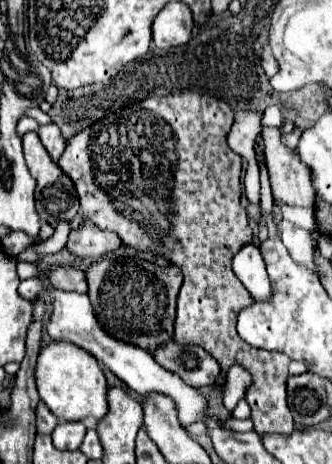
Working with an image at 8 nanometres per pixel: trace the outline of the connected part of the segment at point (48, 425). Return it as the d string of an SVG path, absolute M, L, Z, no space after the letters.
M38 402L36 408L36 428L42 434L50 434L58 426L58 418L50 412L50 408L44 402Z

